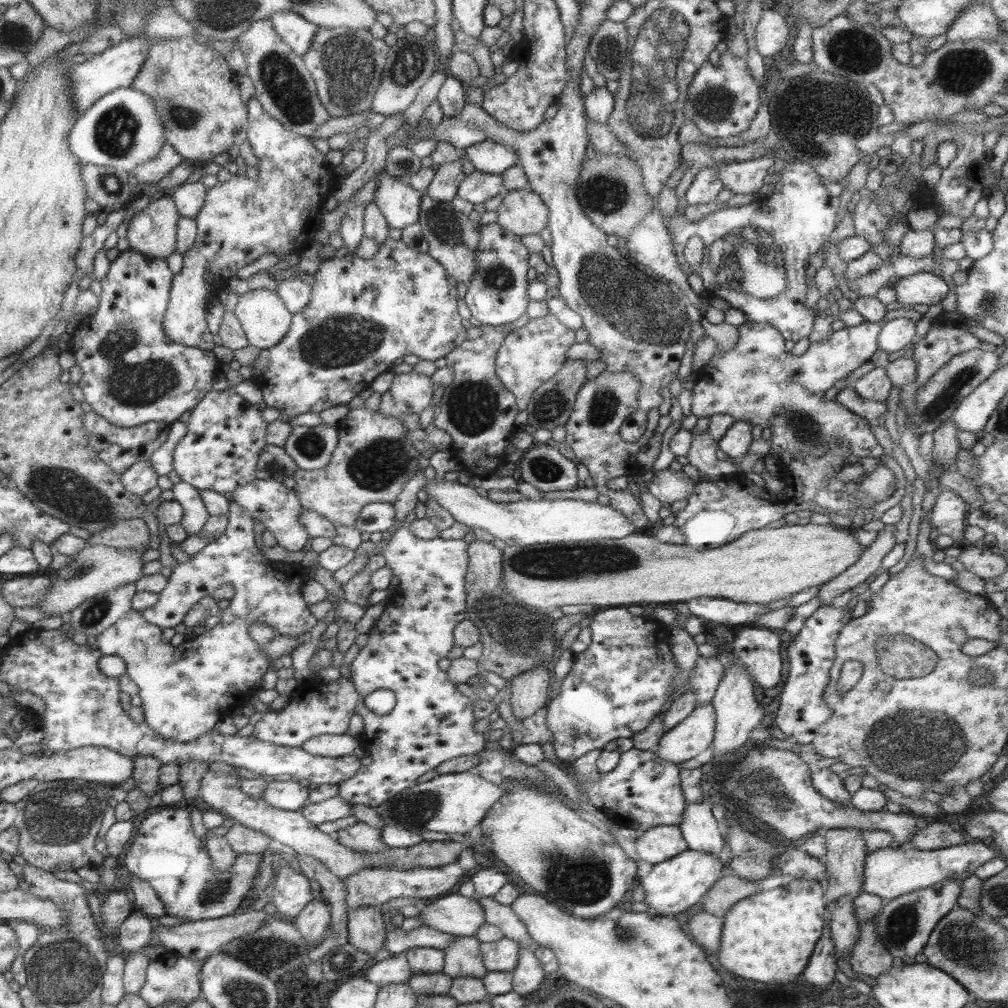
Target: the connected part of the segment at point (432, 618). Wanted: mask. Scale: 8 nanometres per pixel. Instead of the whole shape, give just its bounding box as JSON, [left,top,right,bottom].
[338,526,485,808]

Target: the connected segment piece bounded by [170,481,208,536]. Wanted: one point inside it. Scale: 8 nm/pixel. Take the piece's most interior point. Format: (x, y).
(194, 513)

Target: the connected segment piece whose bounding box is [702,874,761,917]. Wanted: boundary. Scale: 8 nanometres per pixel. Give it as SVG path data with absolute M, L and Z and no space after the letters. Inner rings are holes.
M734 875L719 878L708 890L702 910L714 917L724 916L735 902L761 891L760 882L751 883Z

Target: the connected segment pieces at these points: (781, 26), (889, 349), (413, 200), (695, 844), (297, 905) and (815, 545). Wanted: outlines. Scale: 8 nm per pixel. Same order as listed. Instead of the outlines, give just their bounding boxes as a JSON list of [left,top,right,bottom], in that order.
[[755,10,789,60],[877,318,915,357],[371,169,421,228],[677,801,726,856],[269,866,312,919],[501,524,861,610]]

